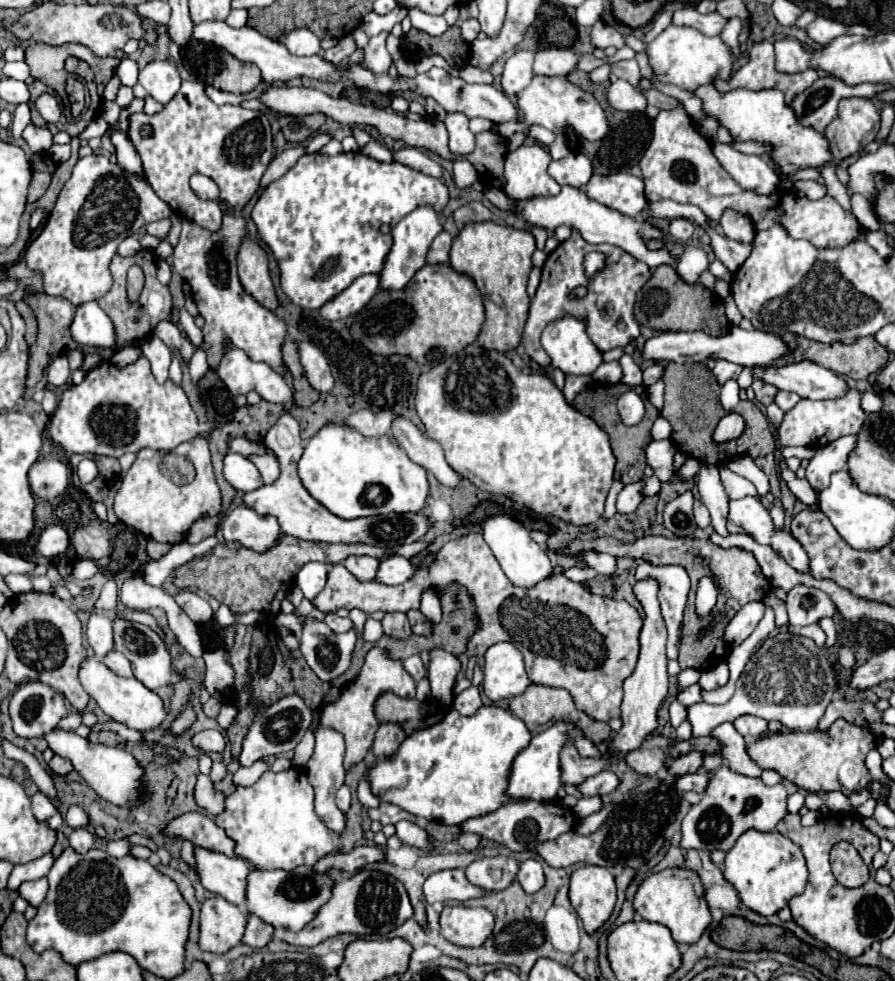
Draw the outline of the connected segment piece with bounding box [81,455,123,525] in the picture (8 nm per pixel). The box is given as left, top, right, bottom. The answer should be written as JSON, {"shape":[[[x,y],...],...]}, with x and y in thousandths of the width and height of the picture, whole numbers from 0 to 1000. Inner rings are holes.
{"shape":[[[104,464],[102,468],[111,476],[111,484],[99,494],[91,496],[91,501],[93,501],[93,505],[99,511],[113,511],[113,513],[117,513],[120,521],[122,521],[122,533],[128,535],[133,529],[126,523],[126,507],[133,501],[135,486],[137,486],[133,470],[128,466],[108,466],[108,464]]]}

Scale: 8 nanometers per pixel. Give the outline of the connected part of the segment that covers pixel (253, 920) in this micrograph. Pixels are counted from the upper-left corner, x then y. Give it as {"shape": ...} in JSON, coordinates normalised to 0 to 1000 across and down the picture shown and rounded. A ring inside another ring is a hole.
{"shape":[[[278,933],[278,941],[276,941],[276,947],[272,953],[272,961],[278,965],[287,965],[287,967],[296,965],[305,957],[305,949],[307,949],[305,943],[298,943],[296,939],[292,939],[285,933]]]}

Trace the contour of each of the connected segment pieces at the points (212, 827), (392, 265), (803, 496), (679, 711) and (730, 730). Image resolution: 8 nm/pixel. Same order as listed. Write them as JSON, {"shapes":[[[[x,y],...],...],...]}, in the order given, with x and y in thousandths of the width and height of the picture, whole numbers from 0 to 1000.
{"shapes":[[[[207,829],[198,835],[193,835],[187,841],[184,849],[200,851],[202,855],[211,855],[216,861],[220,859],[222,863],[251,870],[254,874],[265,874],[263,857],[258,857],[258,853],[254,853],[254,849],[245,841],[240,841],[240,837],[231,831]]],[[[466,211],[461,217],[450,221],[439,233],[439,252],[430,262],[428,274],[423,276],[426,295],[450,295],[455,286],[459,286],[459,282],[475,270],[477,254],[493,233],[495,231],[491,227],[491,219],[482,211]]],[[[873,466],[870,470],[870,478],[873,478],[873,488],[879,490],[882,498],[893,507],[893,511],[897,511],[899,515],[911,515],[913,513],[913,501],[904,494],[902,488],[891,488],[888,482],[884,482],[877,474],[877,468]]],[[[752,715],[747,721],[747,735],[752,741],[759,741],[759,737],[768,731],[768,721],[763,721],[759,715]]],[[[810,736],[808,739],[801,739],[794,749],[806,757],[808,766],[806,772],[815,778],[815,782],[828,790],[835,792],[848,792],[850,790],[850,782],[844,780],[844,776],[839,776],[837,768],[835,768],[835,759],[832,753],[826,749],[826,745],[821,743],[818,736]]]]}

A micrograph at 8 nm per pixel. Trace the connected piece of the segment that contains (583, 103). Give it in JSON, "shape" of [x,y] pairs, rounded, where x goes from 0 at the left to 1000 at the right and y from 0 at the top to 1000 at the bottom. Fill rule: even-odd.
{"shape":[[[598,76],[593,87],[584,91],[584,95],[578,95],[578,109],[584,113],[584,121],[581,124],[570,123],[556,128],[556,136],[568,141],[575,135],[582,135],[590,127],[600,126],[611,129],[620,138],[629,136],[629,129],[636,127],[645,138],[667,144],[669,140],[678,138],[678,119],[667,105],[667,101],[660,95],[649,93],[647,89],[638,87],[631,78],[602,78]]]}

